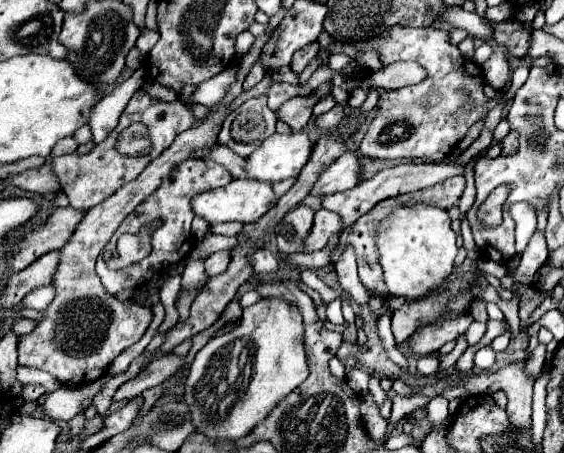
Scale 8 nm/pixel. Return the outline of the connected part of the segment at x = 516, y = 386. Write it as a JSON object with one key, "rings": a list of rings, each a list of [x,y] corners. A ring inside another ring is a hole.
{"rings":[[[523,362],[509,364],[507,368],[499,370],[497,374],[487,376],[471,376],[467,382],[439,382],[435,386],[425,386],[421,394],[437,396],[443,388],[461,384],[465,386],[471,396],[484,394],[487,390],[494,392],[503,390],[509,398],[507,416],[515,428],[529,430],[531,428],[531,396],[533,396],[533,380],[525,376]]]}

